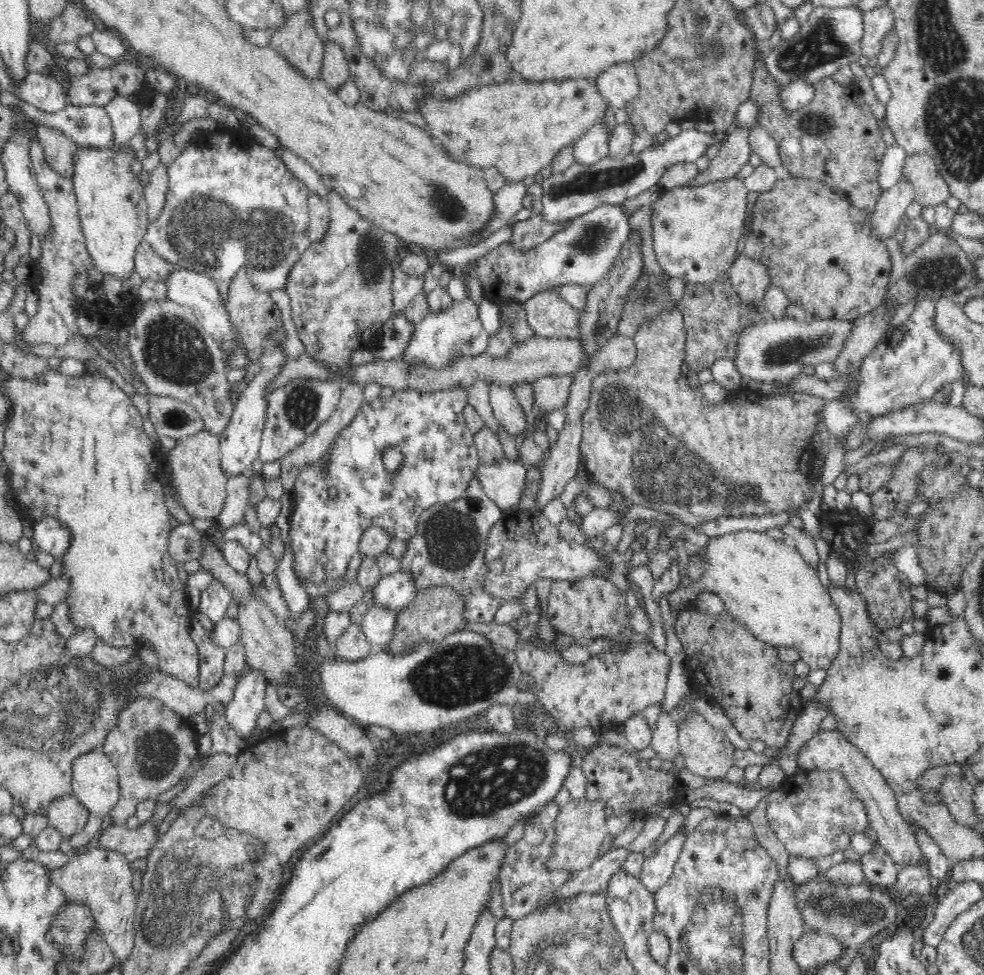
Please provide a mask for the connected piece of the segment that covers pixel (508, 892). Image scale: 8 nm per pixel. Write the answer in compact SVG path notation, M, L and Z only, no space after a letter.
M550 802L544 806L537 814L534 820L542 825L545 833L545 839L536 846L533 846L525 837L518 840L513 846L507 848L506 858L500 870L499 883L501 884L500 894L502 895L502 906L505 915L512 920L522 918L536 909L540 909L542 904L550 898L550 894L566 882L566 879L574 876L571 872L562 872L561 870L548 870L545 863L551 858L552 844L554 844L554 822L561 808L556 802Z

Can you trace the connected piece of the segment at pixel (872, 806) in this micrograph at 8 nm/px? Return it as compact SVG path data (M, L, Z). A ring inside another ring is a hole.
M824 730L824 732L815 734L800 748L796 763L798 763L799 770L813 771L814 768L824 768L826 771L842 772L842 775L846 776L847 784L850 784L855 795L866 808L869 825L876 832L878 843L898 868L916 866L916 864L920 866L925 861L916 835L898 810L892 788L870 763L870 760L867 760L866 756L854 744L851 744L839 730Z

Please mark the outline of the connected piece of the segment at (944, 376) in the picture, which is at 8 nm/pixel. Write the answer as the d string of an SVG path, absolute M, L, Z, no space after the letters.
M930 299L919 300L914 308L914 312L908 316L908 320L906 320L902 326L895 328L891 336L889 336L884 342L878 344L878 346L863 360L860 368L860 374L858 374L858 378L856 378L856 390L854 390L852 394L838 399L843 399L845 402L847 402L847 404L849 404L849 406L851 406L855 412L860 412L860 416L869 415L879 417L890 414L892 411L898 411L899 409L904 409L905 407L930 401L932 400L932 396L936 396L938 392L946 393L948 388L955 381L965 380L965 378L966 373L964 371L964 367L962 367L962 355L960 355L960 351L958 351L954 345L950 344L950 341L946 341L946 339L944 339L944 335L940 335L937 327L935 326L935 301Z

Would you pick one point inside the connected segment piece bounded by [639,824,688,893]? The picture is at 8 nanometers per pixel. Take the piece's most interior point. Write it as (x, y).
(656, 869)

